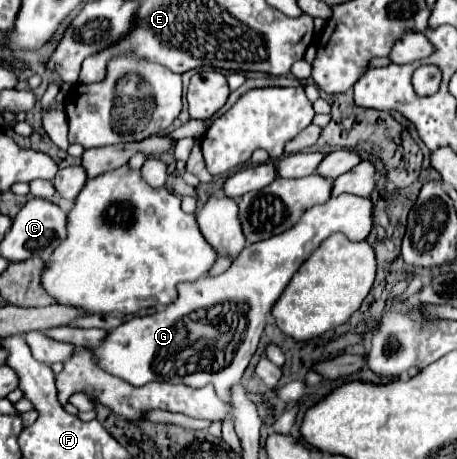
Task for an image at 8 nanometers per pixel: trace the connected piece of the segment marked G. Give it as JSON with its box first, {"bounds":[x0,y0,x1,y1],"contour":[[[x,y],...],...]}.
{"bounds":[93,195,373,397],"contour":[[[337,195],[331,197],[327,203],[311,207],[303,217],[297,227],[291,227],[285,231],[285,235],[275,235],[265,241],[257,241],[247,245],[233,265],[221,273],[221,275],[207,275],[195,281],[185,281],[177,285],[179,297],[175,303],[167,305],[163,311],[147,317],[133,317],[127,323],[119,325],[115,331],[109,331],[105,343],[101,347],[93,349],[99,365],[133,383],[133,385],[145,385],[149,381],[167,381],[167,383],[185,383],[189,387],[201,387],[201,385],[215,385],[217,395],[227,397],[229,387],[233,383],[241,381],[243,371],[247,369],[253,353],[259,347],[259,341],[263,337],[267,317],[289,285],[291,277],[297,273],[297,269],[313,255],[315,249],[321,247],[321,243],[333,235],[333,233],[343,233],[353,241],[365,241],[373,229],[373,201],[367,197],[357,197],[357,195]]]}

